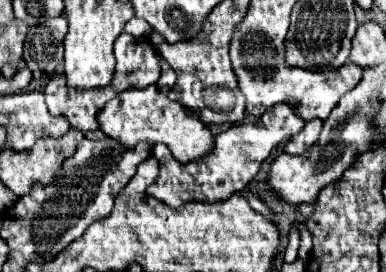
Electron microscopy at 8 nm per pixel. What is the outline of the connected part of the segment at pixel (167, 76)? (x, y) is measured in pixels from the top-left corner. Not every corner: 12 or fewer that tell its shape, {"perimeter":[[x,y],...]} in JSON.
{"perimeter":[[156,47],[154,53],[160,59],[162,75],[156,87],[170,89],[176,83],[176,73],[164,63],[164,57],[158,53]]}

